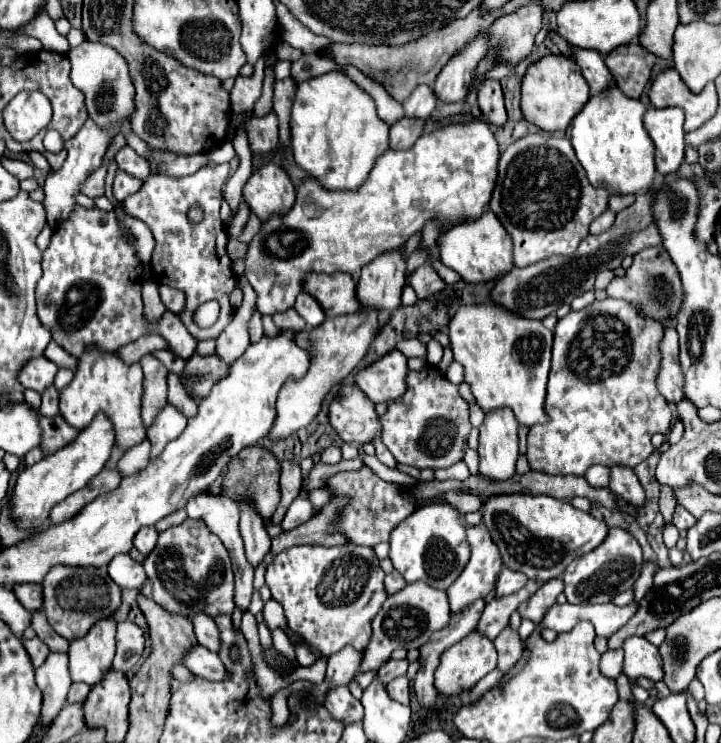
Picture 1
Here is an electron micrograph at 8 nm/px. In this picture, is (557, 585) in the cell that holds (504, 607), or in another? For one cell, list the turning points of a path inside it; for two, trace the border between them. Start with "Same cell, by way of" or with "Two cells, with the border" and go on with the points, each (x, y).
Two cells, with the border (517, 610), (517, 608), (520, 606), (520, 603), (523, 603), (525, 600), (528, 600), (533, 595), (533, 592), (536, 592), (540, 588), (541, 584)

